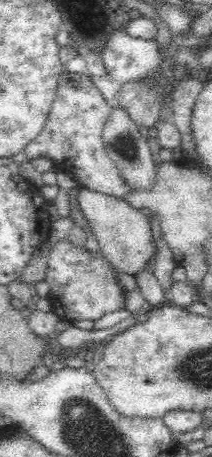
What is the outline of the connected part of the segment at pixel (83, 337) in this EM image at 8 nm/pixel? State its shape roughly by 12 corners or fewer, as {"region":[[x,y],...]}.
{"region":[[129,318],[106,329],[71,324],[55,335],[64,349],[83,350],[105,343],[125,328]]}

